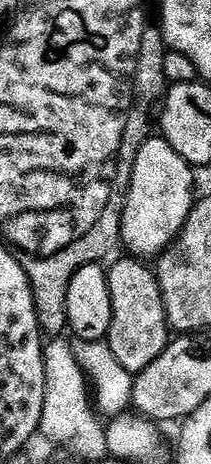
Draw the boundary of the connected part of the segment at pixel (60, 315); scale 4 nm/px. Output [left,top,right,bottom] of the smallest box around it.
[23,29,168,339]

